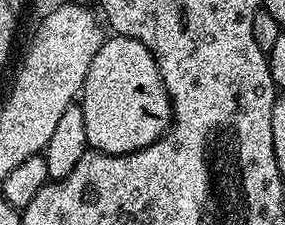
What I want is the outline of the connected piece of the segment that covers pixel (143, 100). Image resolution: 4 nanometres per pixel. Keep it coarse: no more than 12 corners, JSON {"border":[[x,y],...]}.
{"border":[[104,38],[83,82],[88,148],[145,149],[171,126],[153,53]]}

